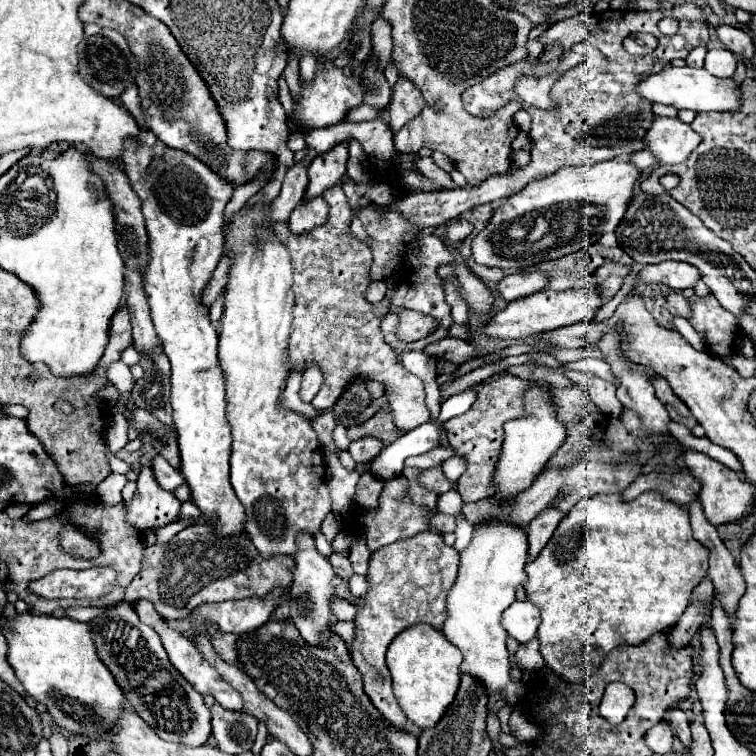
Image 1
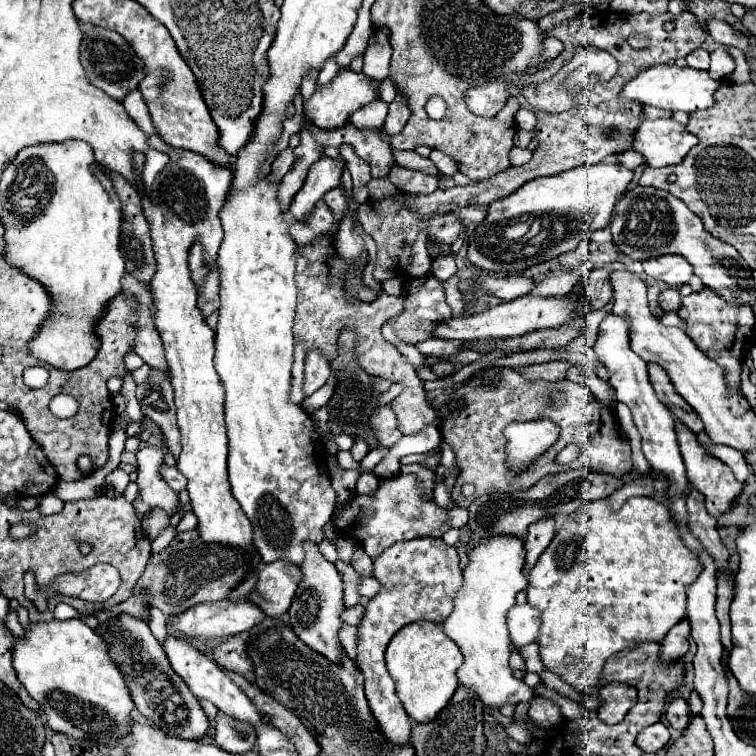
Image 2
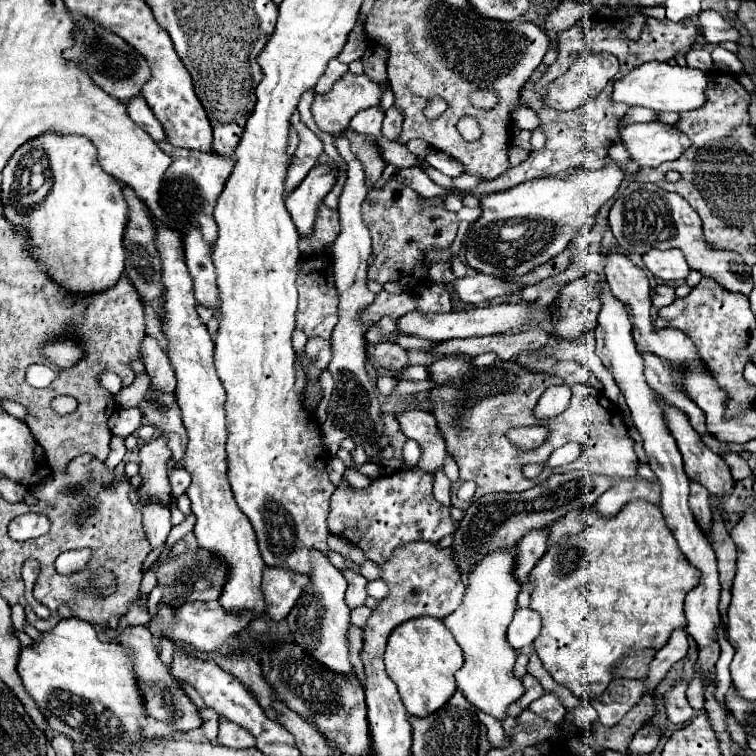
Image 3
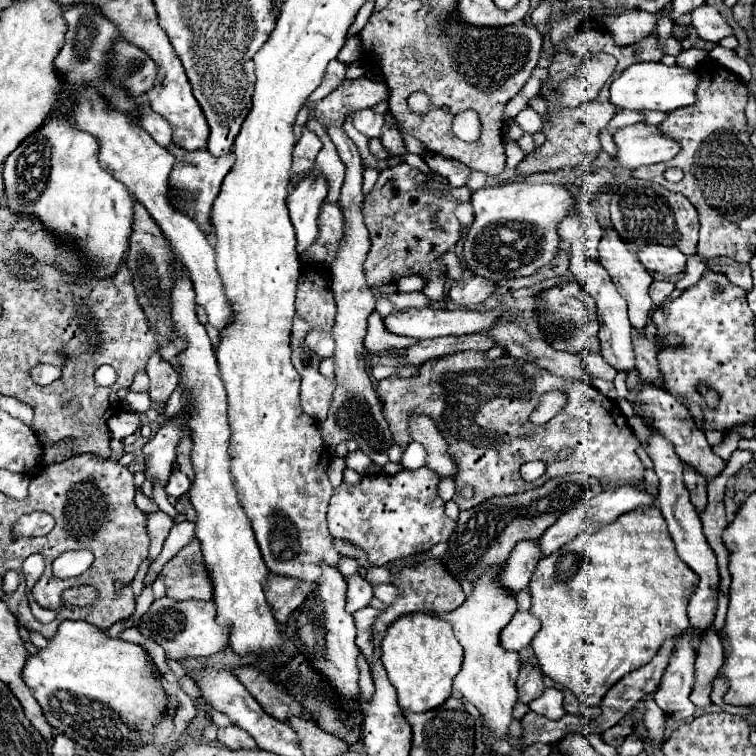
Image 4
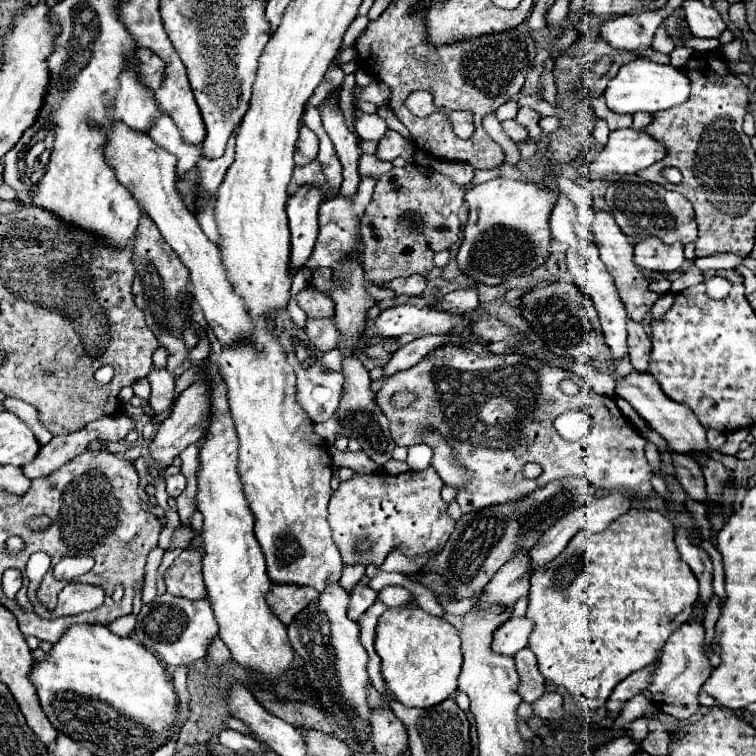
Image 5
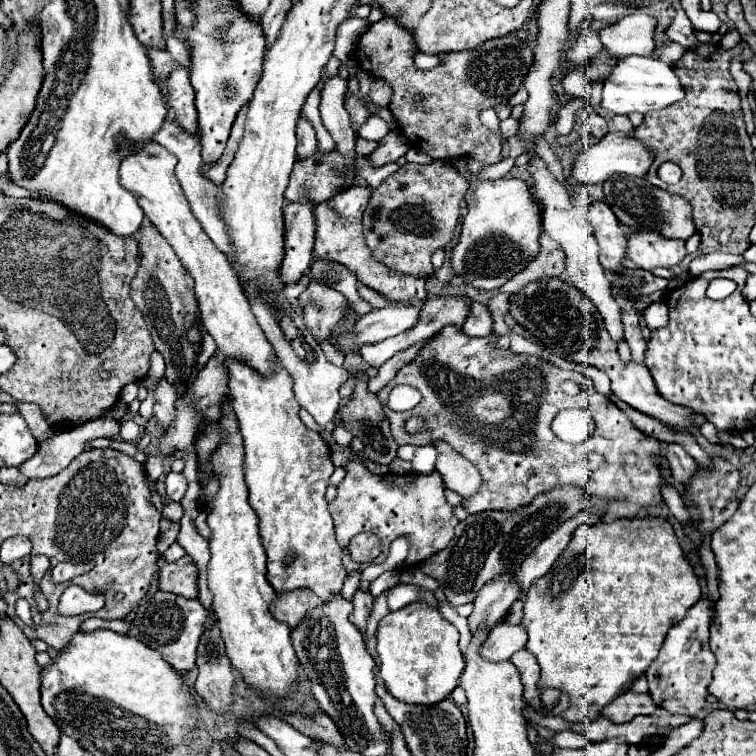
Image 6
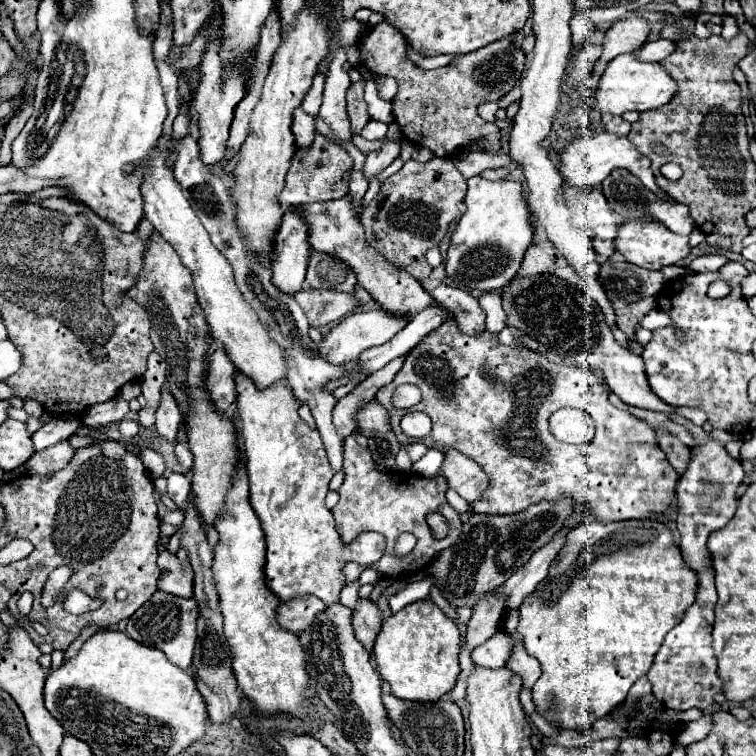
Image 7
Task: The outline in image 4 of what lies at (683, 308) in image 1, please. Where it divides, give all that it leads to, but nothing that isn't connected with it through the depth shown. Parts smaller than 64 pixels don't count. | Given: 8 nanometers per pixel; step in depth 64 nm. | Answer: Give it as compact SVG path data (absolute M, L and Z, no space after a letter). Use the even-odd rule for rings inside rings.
M664 280L654 282L652 288L650 288L650 298L654 302L654 308L658 308L672 294L672 290L674 290L674 284L672 282L664 282Z

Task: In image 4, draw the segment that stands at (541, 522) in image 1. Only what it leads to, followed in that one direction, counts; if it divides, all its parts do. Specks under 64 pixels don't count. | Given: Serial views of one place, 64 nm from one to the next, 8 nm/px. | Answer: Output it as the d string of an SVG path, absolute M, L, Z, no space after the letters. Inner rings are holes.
M522 540L520 544L516 544L512 556L506 560L500 572L502 586L512 590L514 594L524 590L540 558L542 556L540 556L540 548L536 548L536 540Z

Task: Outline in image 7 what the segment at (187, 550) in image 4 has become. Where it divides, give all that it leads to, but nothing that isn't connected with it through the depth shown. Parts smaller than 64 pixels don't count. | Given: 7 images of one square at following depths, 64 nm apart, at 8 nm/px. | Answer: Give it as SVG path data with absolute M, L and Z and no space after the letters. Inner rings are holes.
M168 550L160 552L158 556L158 568L160 568L160 580L158 588L168 594L176 594L182 598L190 598L194 592L194 572L190 562L180 562L174 554Z

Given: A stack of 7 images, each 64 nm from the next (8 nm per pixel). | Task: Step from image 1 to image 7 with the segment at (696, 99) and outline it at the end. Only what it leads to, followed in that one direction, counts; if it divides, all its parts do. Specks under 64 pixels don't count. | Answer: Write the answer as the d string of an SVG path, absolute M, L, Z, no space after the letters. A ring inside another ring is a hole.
M616 56L612 60L600 80L600 88L595 91L595 102L593 106L586 103L585 98L590 90L584 86L578 89L579 96L585 104L587 112L598 110L598 112L610 112L610 114L624 114L628 110L636 112L646 112L646 110L656 110L668 104L676 96L678 88L672 76L662 68L660 62L644 62L638 56Z

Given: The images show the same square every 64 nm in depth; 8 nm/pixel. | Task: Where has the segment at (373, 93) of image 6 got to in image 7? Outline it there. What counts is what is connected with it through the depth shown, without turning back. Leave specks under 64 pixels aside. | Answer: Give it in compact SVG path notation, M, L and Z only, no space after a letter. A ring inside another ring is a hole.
M376 78L376 86L378 86L378 94L382 100L392 100L394 94L398 92L398 84L392 78Z

